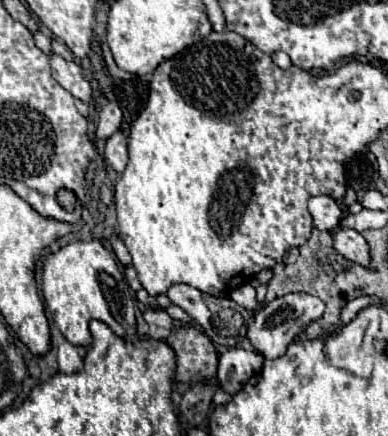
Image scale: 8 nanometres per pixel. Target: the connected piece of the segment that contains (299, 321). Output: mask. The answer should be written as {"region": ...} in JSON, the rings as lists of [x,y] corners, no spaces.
{"region":[[[306,292],[286,294],[286,296],[280,296],[280,298],[274,298],[272,302],[264,304],[262,310],[254,316],[254,322],[248,328],[248,338],[254,346],[254,350],[264,354],[264,358],[278,358],[286,352],[290,342],[304,336],[306,326],[310,322],[318,320],[324,314],[324,308],[326,308],[326,304],[318,296],[306,294]]]}

